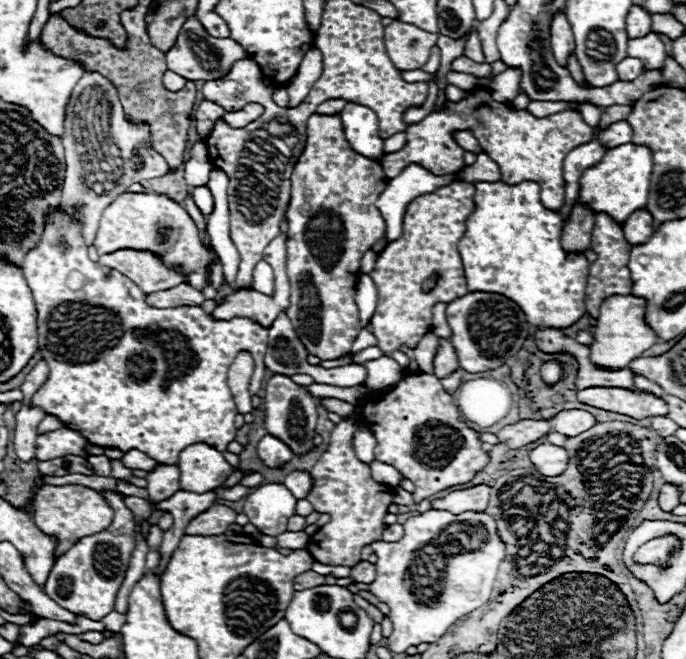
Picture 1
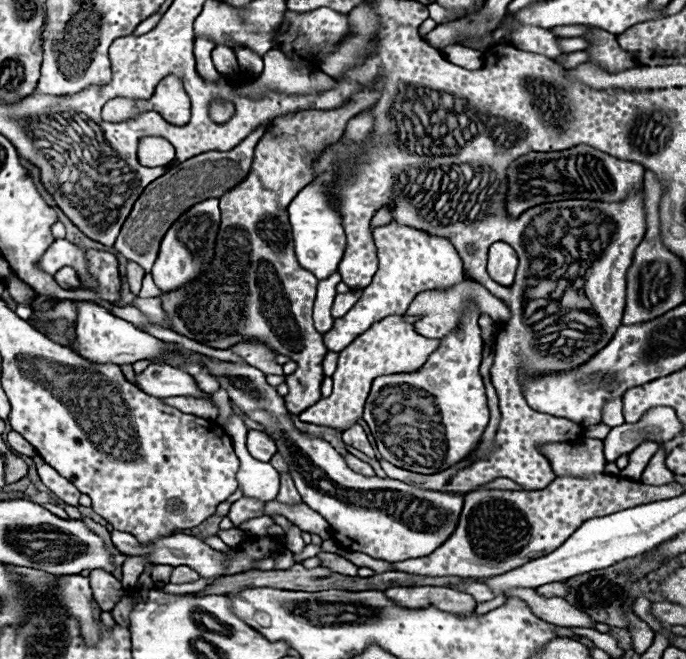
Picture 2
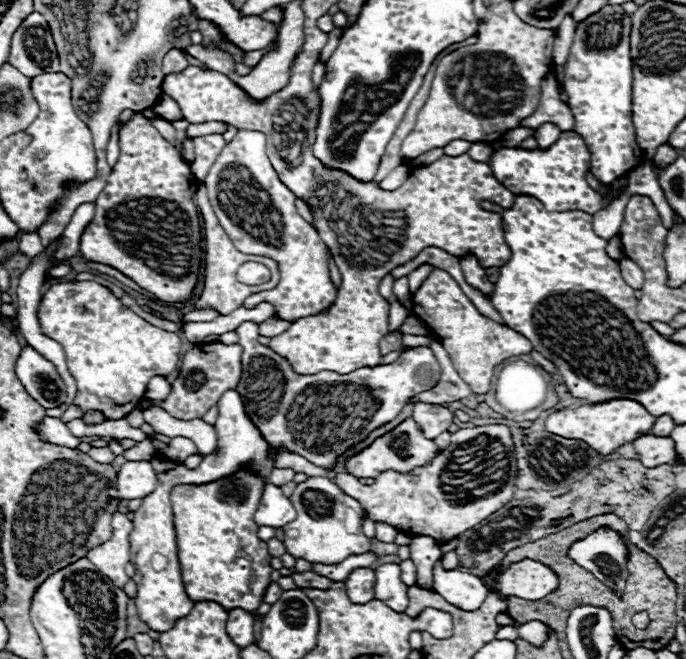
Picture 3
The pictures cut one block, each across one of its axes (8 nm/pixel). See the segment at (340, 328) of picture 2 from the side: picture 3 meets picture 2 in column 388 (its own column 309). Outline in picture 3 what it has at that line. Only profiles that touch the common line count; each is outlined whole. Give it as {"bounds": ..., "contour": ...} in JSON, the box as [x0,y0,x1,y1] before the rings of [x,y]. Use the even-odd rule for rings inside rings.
{"bounds":[204,130,336,320],"contour":[[[238,130],[234,140],[222,148],[218,160],[206,174],[204,186],[216,218],[234,246],[244,254],[258,254],[278,262],[278,286],[248,296],[244,300],[244,308],[270,302],[276,308],[278,318],[298,320],[318,314],[334,302],[336,288],[328,270],[326,244],[318,236],[316,228],[296,212],[296,196],[280,182],[276,170],[272,168],[262,132]]]}

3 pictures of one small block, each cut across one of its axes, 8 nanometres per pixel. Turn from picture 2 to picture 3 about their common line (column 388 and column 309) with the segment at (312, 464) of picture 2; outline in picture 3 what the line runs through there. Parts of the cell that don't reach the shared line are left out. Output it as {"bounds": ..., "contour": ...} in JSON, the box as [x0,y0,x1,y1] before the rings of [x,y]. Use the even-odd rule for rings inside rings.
{"bounds":[284,478,370,564],"contour":[[[308,478],[300,482],[290,496],[296,508],[296,520],[286,524],[284,530],[284,546],[286,552],[294,558],[304,558],[308,562],[320,564],[338,564],[352,554],[362,554],[370,550],[370,538],[362,532],[362,506],[356,498],[344,494],[332,480],[328,478]]]}

